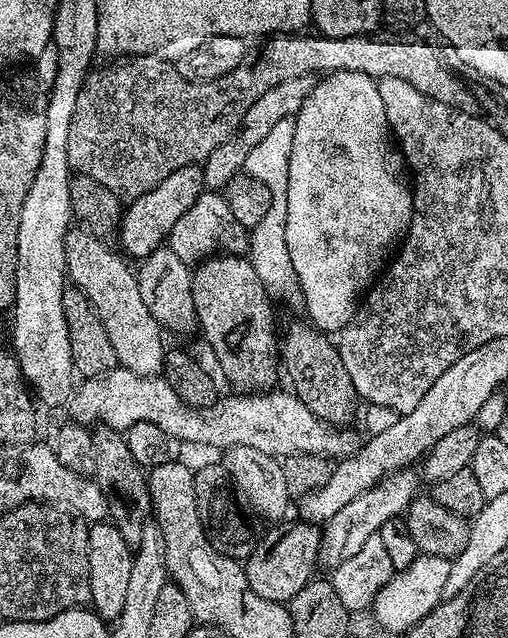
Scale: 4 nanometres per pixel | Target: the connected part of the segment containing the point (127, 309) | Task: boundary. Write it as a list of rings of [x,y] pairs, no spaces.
[[[73,228],[64,243],[67,276],[71,284],[84,292],[102,327],[106,327],[119,368],[129,369],[143,377],[161,376],[166,352],[164,337],[160,334],[162,326],[142,303],[139,279],[133,266],[128,266],[129,262],[115,248],[112,250],[103,245],[97,234],[80,229]]]

